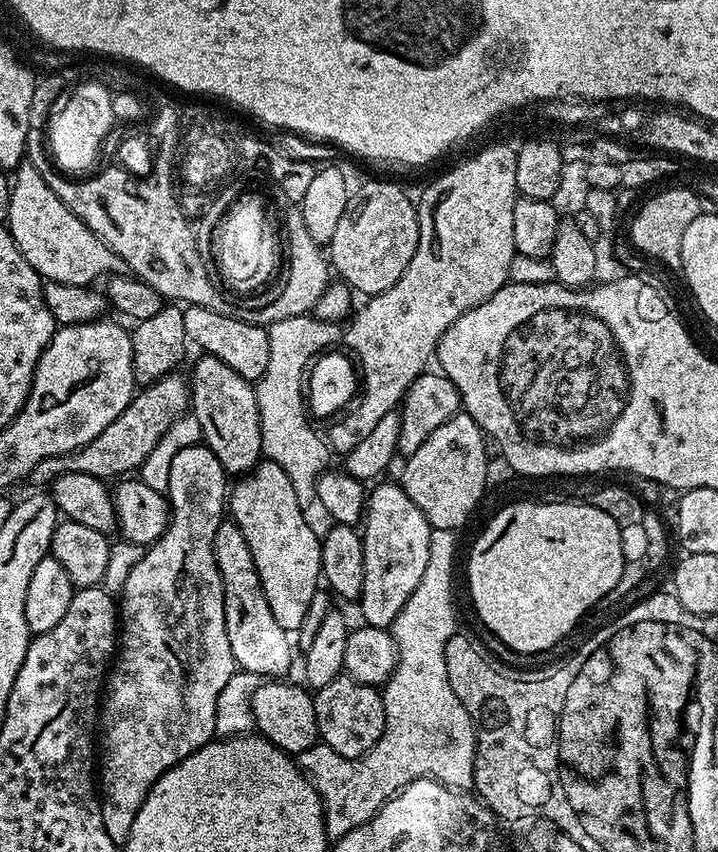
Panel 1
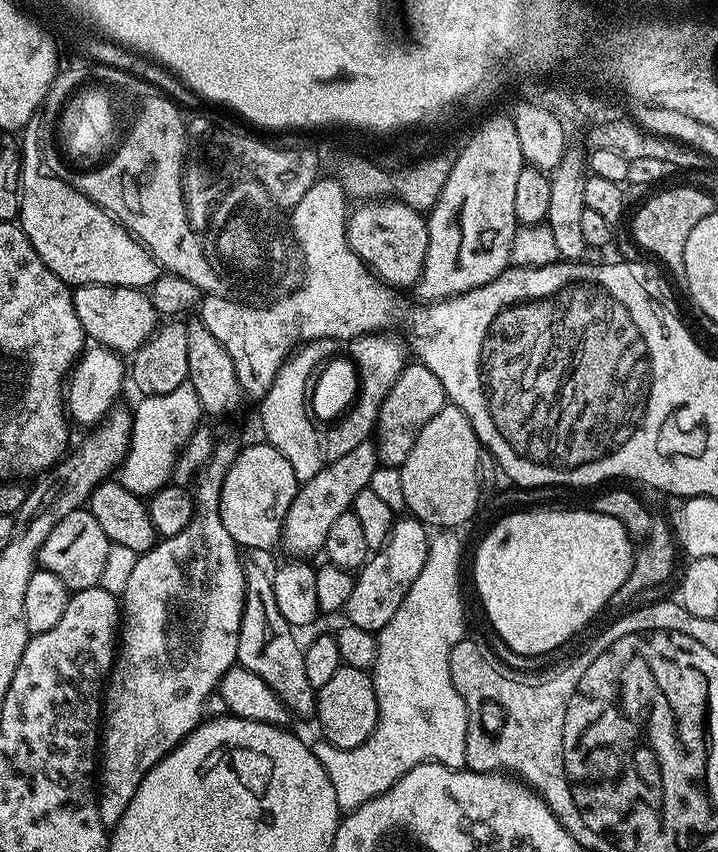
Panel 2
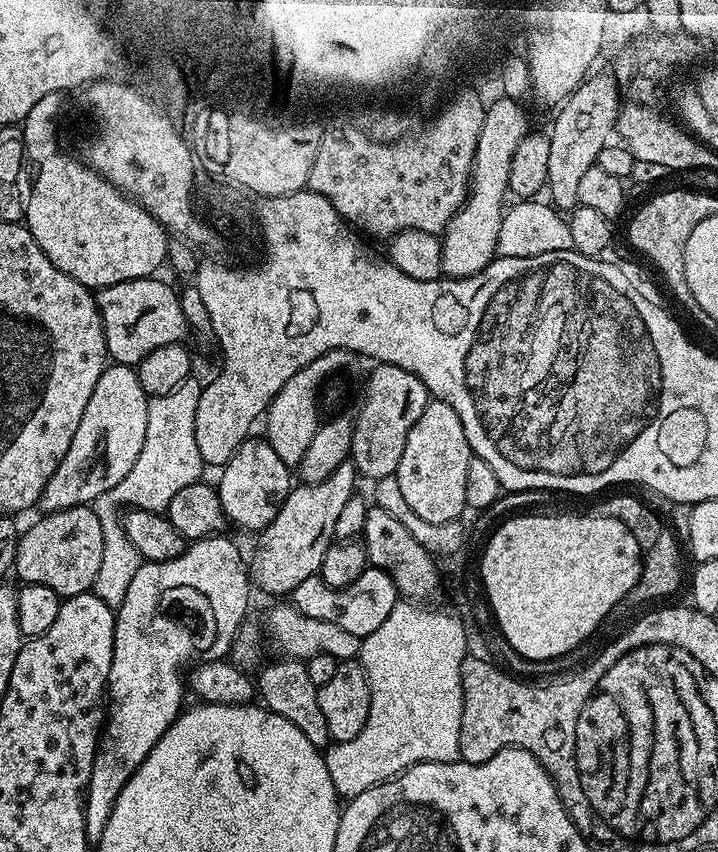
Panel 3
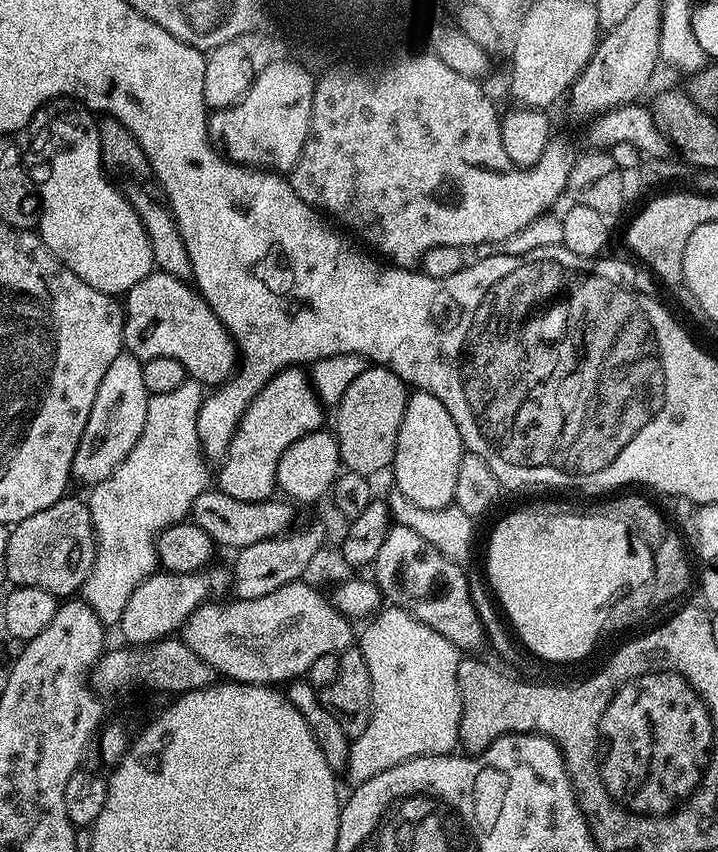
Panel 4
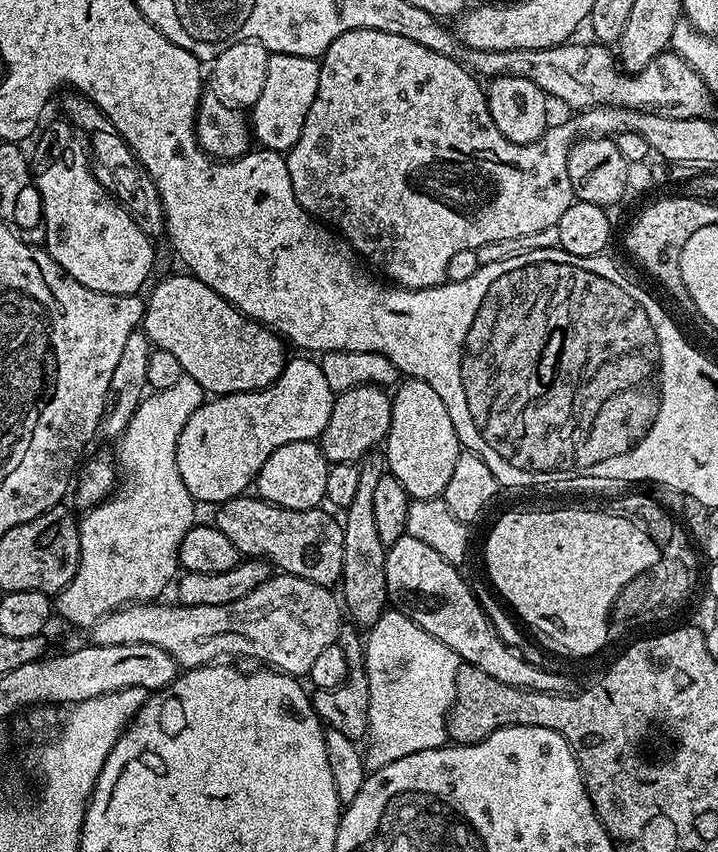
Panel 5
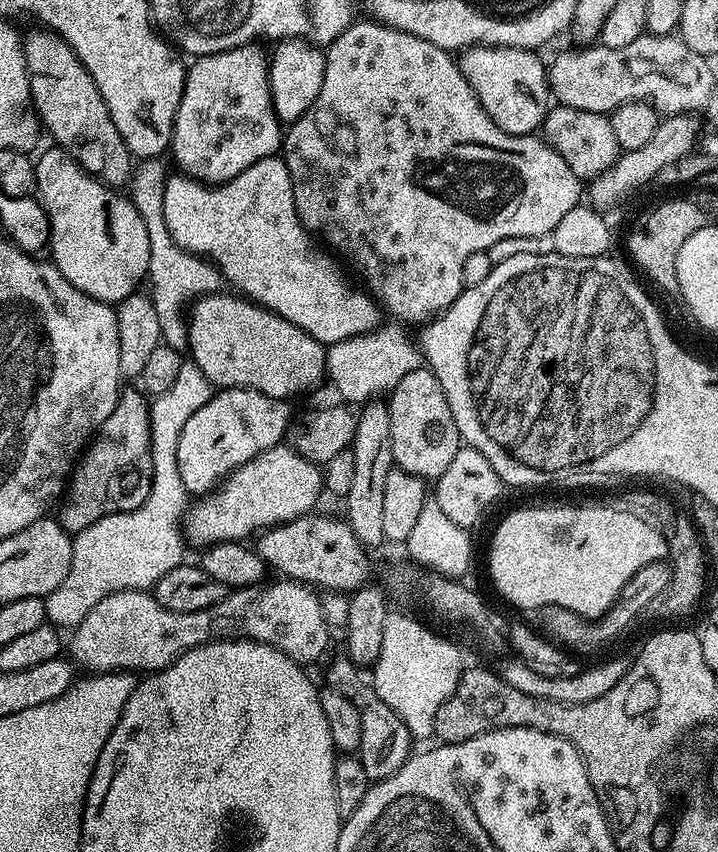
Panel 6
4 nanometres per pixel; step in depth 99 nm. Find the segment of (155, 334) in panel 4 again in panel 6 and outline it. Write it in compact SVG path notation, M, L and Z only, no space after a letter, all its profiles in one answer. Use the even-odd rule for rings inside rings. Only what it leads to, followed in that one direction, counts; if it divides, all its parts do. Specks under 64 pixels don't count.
M209 294L200 297L191 305L186 316L188 325L188 347L192 352L191 363L206 374L206 378L212 383L213 389L225 388L252 388L255 392L266 394L275 400L291 401L292 396L299 392L308 392L316 388L326 376L326 348L306 330L294 326L286 318L282 318L277 312L271 312L269 308L261 308L251 300L240 294Z

